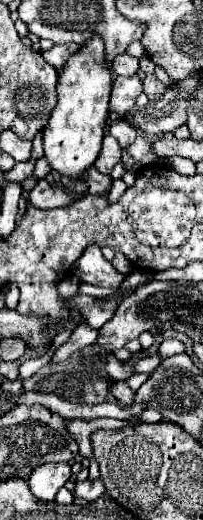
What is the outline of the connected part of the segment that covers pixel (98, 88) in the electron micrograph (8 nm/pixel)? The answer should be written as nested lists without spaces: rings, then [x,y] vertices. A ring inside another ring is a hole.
[[[94,35],[66,61],[58,77],[58,103],[44,131],[44,155],[54,171],[78,179],[94,163],[104,139],[110,91],[112,71],[106,63],[102,37]]]

